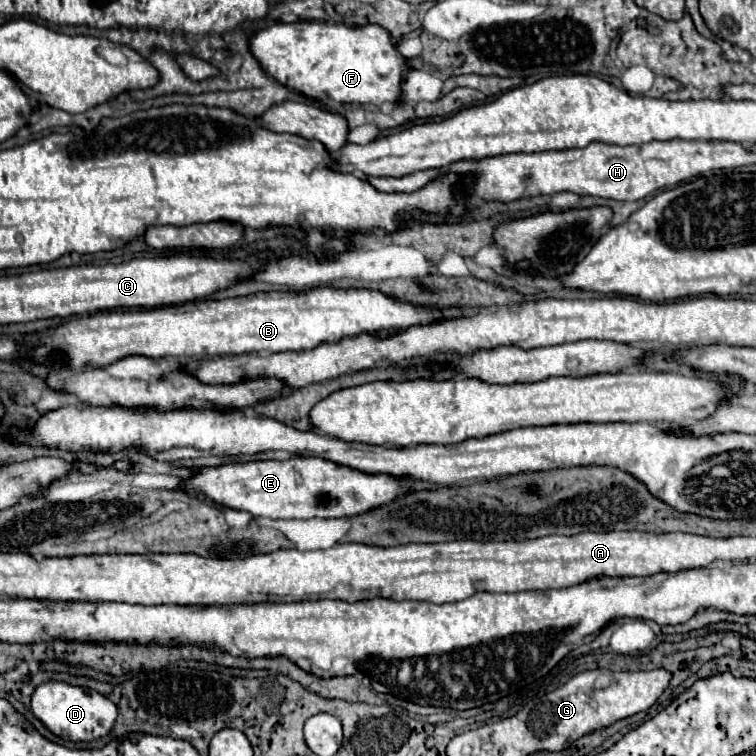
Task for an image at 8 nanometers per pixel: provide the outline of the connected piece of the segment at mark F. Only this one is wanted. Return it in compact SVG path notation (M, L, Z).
M333 21L276 22L251 37L251 51L265 73L269 73L273 79L319 101L329 97L337 103L361 103L375 107L387 101L395 103L397 97L401 97L401 83L405 79L405 73L411 69L407 59L391 41L389 31L379 25L348 26Z

